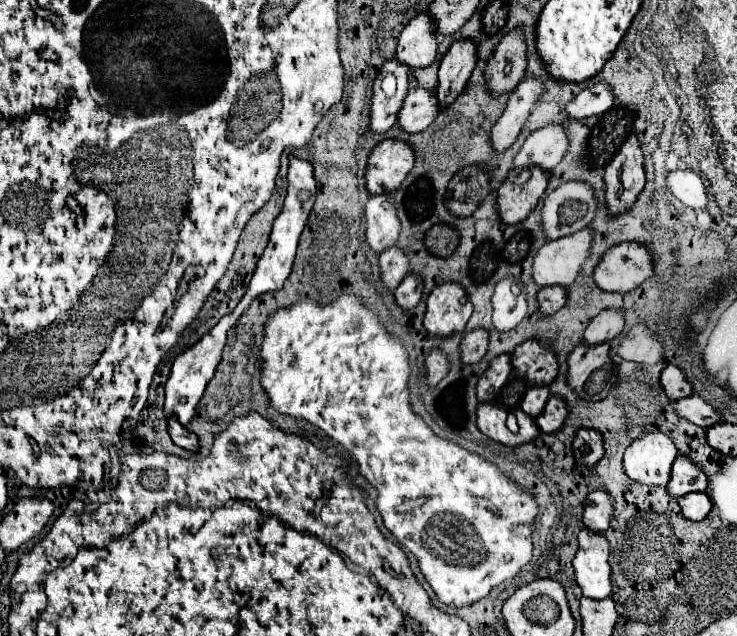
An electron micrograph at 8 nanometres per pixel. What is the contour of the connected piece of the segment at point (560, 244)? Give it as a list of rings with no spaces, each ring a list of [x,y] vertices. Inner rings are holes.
[[[584,228],[572,236],[552,240],[536,252],[532,266],[532,280],[538,288],[570,286],[576,272],[586,262],[592,248],[592,230]]]

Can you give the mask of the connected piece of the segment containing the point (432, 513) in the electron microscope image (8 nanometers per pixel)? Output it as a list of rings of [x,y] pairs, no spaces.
[[[342,294],[340,298],[334,300],[334,304],[318,304],[314,300],[302,300],[302,302],[294,304],[294,306],[290,306],[290,308],[278,310],[266,322],[260,356],[264,360],[264,364],[262,364],[262,388],[266,390],[266,394],[270,398],[270,404],[282,414],[288,414],[288,416],[294,416],[294,418],[304,418],[306,422],[318,426],[334,444],[338,444],[338,446],[348,450],[348,454],[360,464],[362,476],[378,490],[376,506],[378,506],[378,512],[384,518],[384,526],[396,536],[396,540],[400,544],[404,544],[418,558],[420,572],[424,574],[426,582],[430,584],[430,588],[434,590],[436,598],[442,604],[462,608],[462,606],[478,602],[494,586],[514,578],[520,572],[520,568],[532,558],[532,522],[534,522],[536,512],[538,512],[536,500],[530,494],[522,492],[516,482],[508,480],[494,464],[486,462],[478,454],[472,454],[472,452],[468,452],[468,450],[464,450],[464,448],[460,448],[460,446],[456,446],[456,444],[452,444],[448,440],[436,438],[436,434],[430,428],[426,428],[422,418],[418,418],[412,412],[412,408],[408,404],[408,386],[406,386],[406,380],[410,376],[408,354],[406,354],[406,350],[404,350],[400,340],[392,338],[390,334],[386,334],[382,330],[382,326],[378,324],[376,312],[368,310],[366,306],[362,306],[358,296]]]

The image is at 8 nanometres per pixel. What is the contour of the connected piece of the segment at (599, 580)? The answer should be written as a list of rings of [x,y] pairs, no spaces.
[[[588,530],[578,534],[578,552],[572,566],[574,580],[586,598],[604,600],[612,594],[608,556],[610,546],[604,534],[592,534]]]

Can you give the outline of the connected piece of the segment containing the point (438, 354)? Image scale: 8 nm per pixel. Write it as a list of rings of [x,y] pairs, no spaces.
[[[432,350],[424,358],[424,368],[426,368],[426,382],[430,388],[434,388],[448,372],[448,360],[442,350]]]

